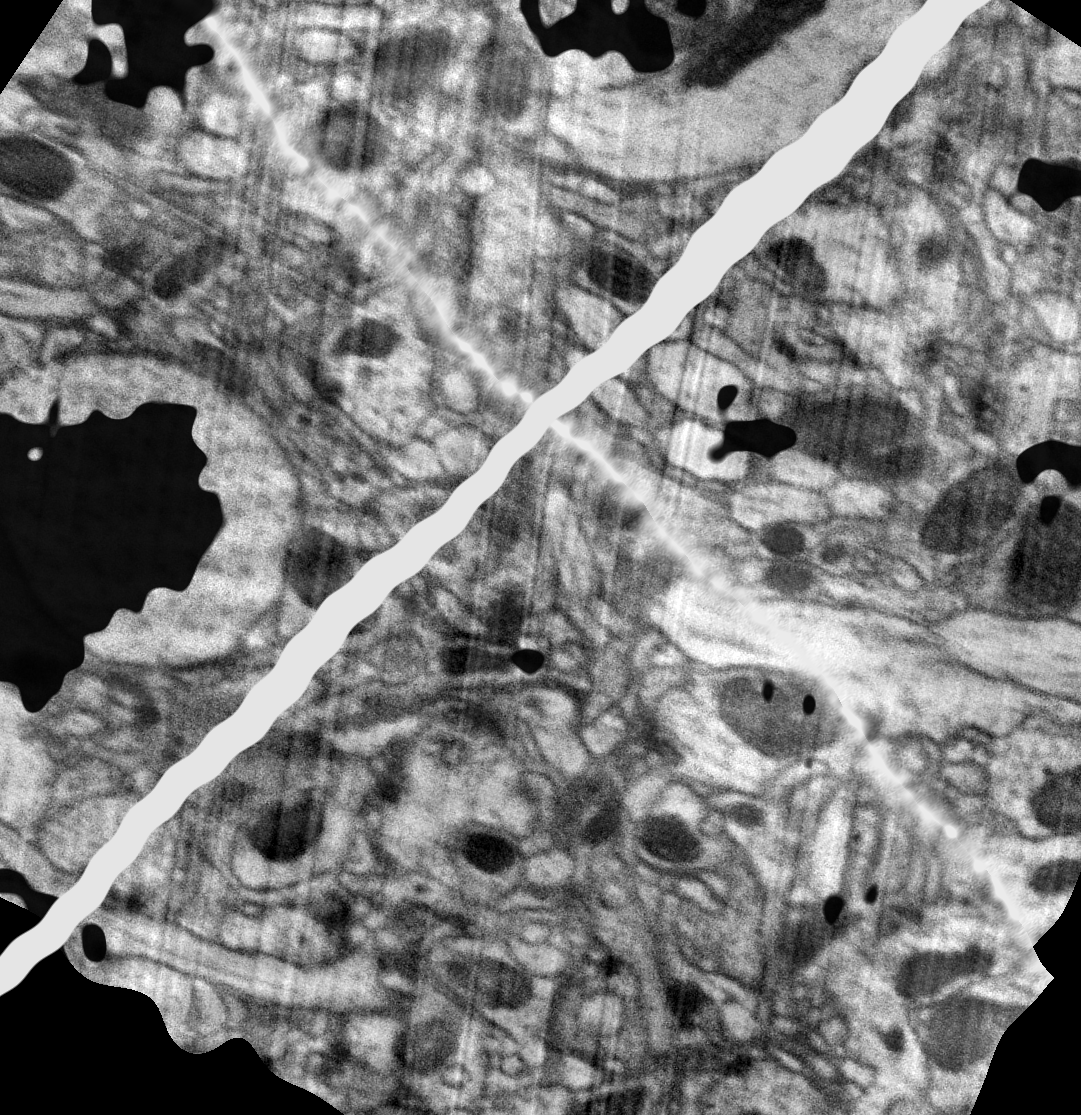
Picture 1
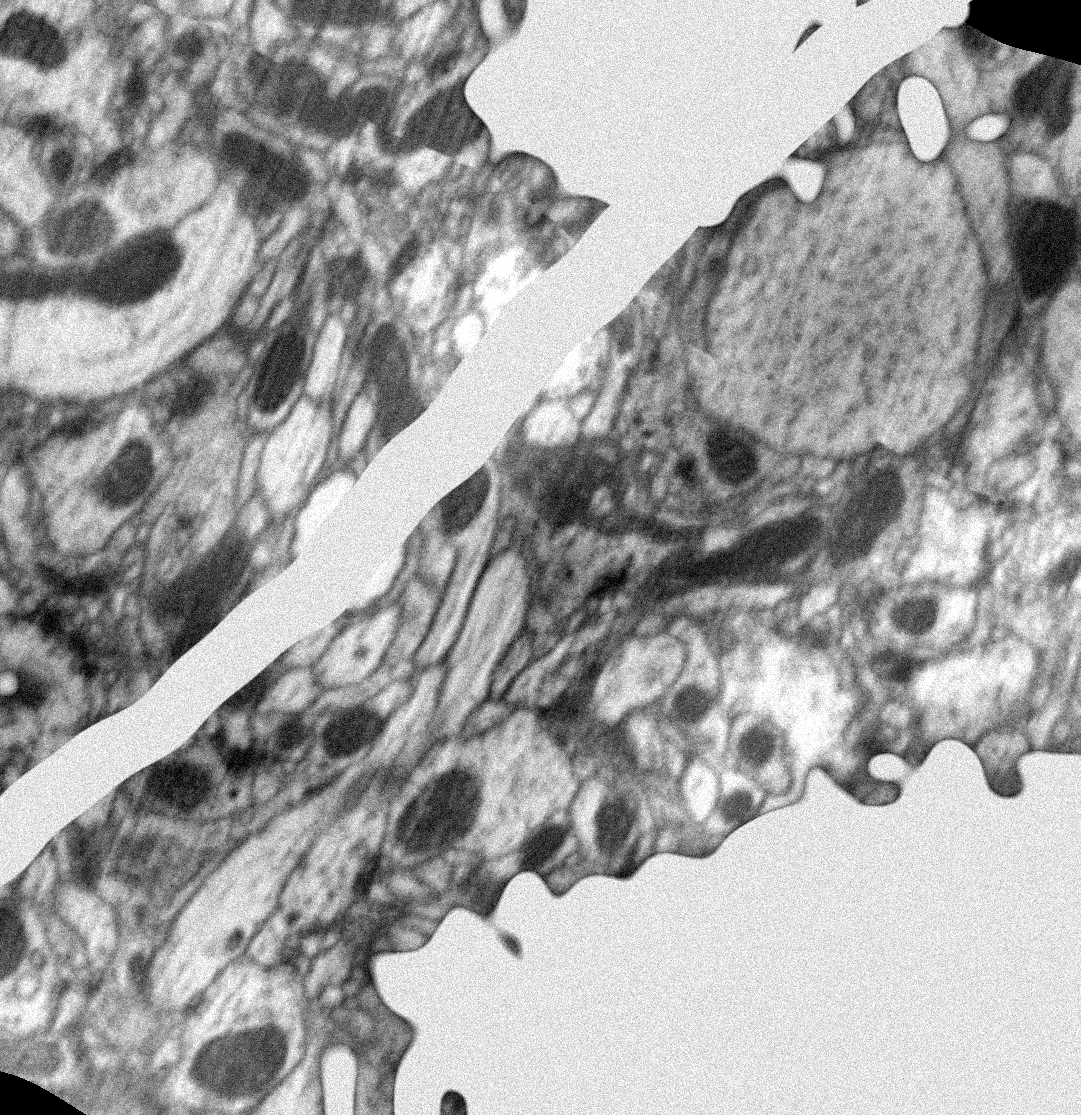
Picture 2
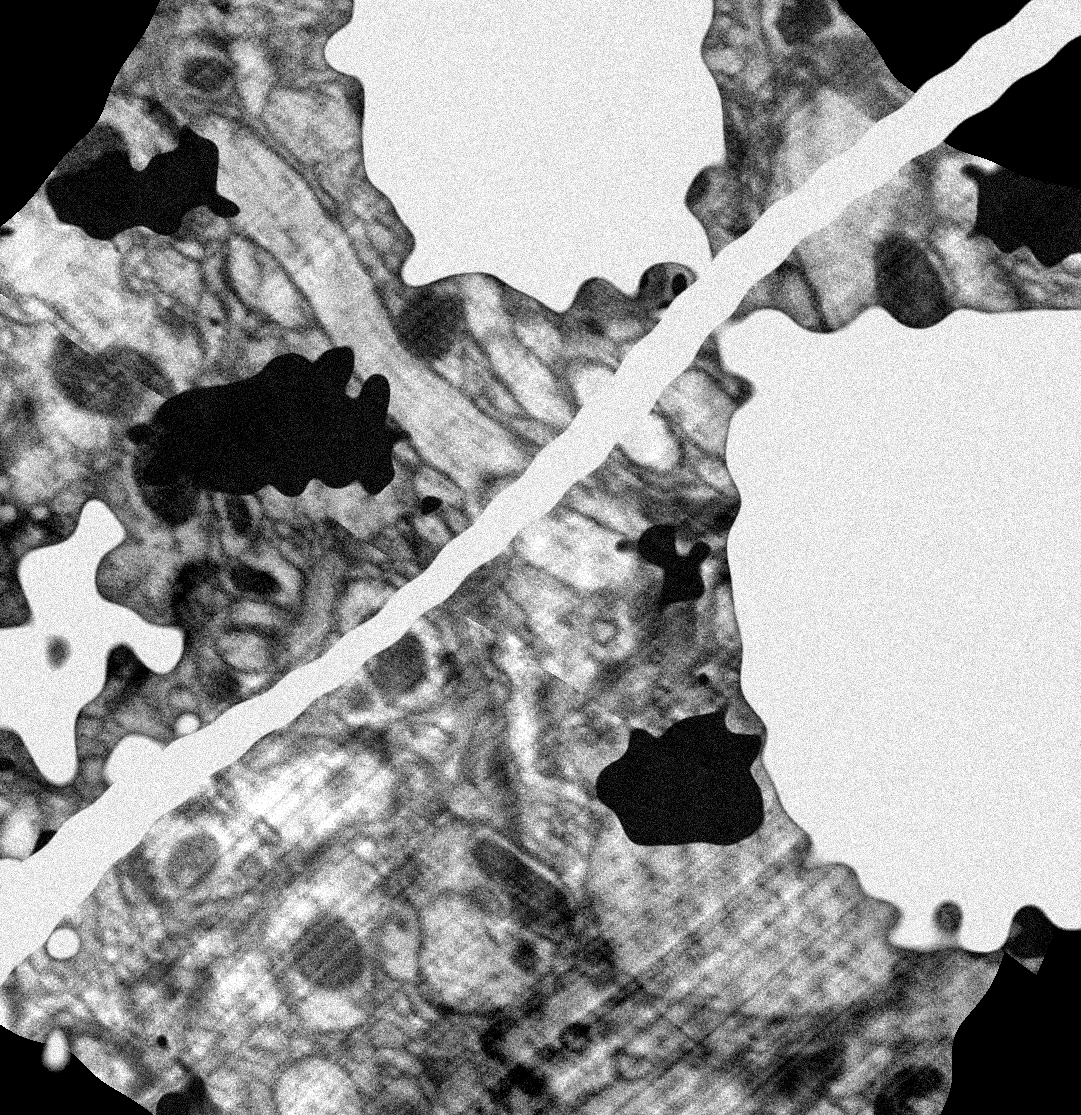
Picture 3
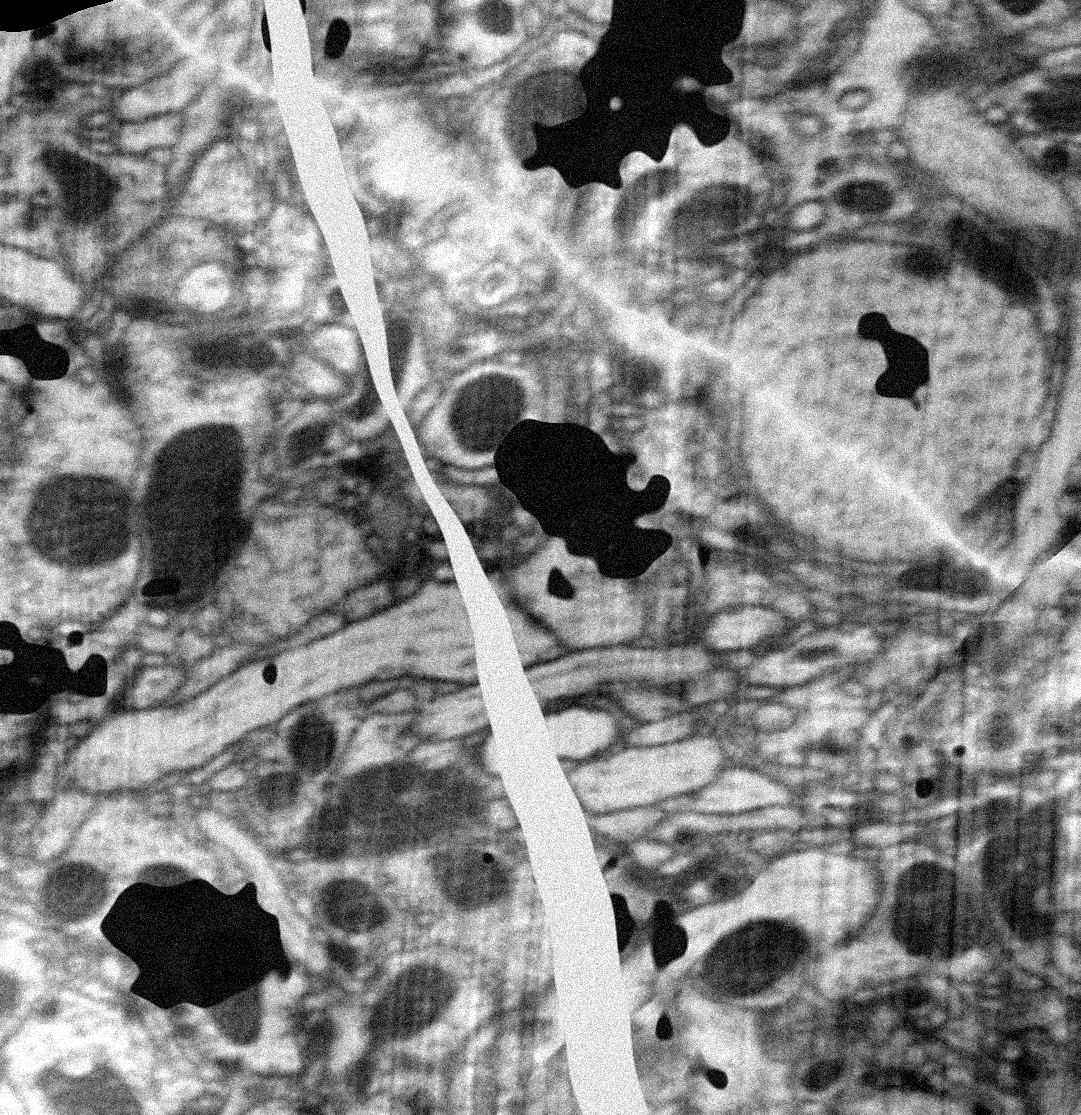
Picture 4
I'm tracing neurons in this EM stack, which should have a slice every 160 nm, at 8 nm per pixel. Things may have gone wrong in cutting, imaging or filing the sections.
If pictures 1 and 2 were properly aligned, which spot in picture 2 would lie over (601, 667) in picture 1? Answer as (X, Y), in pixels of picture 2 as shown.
(559, 664)

